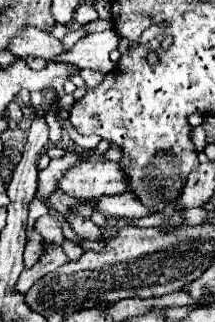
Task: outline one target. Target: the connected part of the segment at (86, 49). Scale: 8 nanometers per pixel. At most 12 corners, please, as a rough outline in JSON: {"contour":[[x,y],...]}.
{"contour":[[114,31],[82,37],[68,53],[52,61],[108,73],[114,69],[110,51]]}

